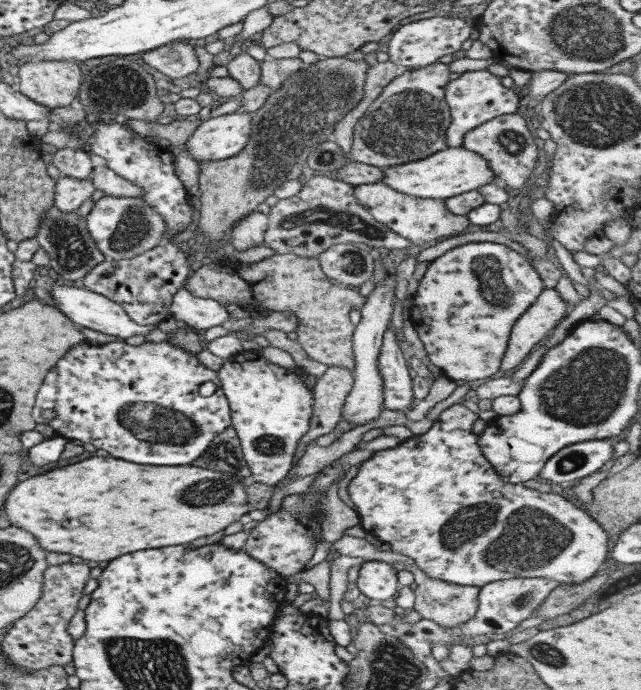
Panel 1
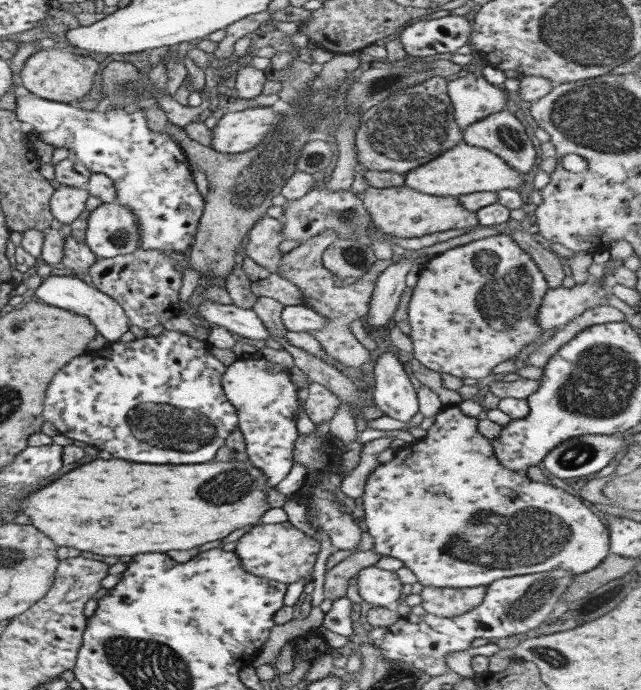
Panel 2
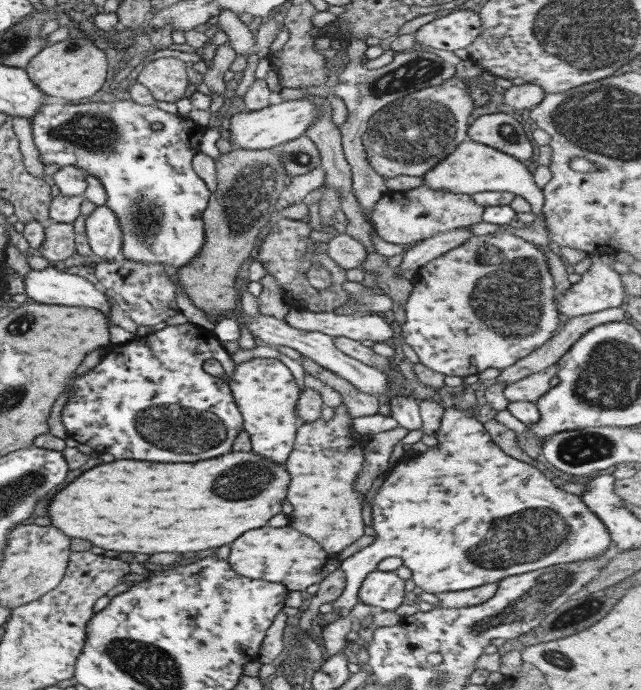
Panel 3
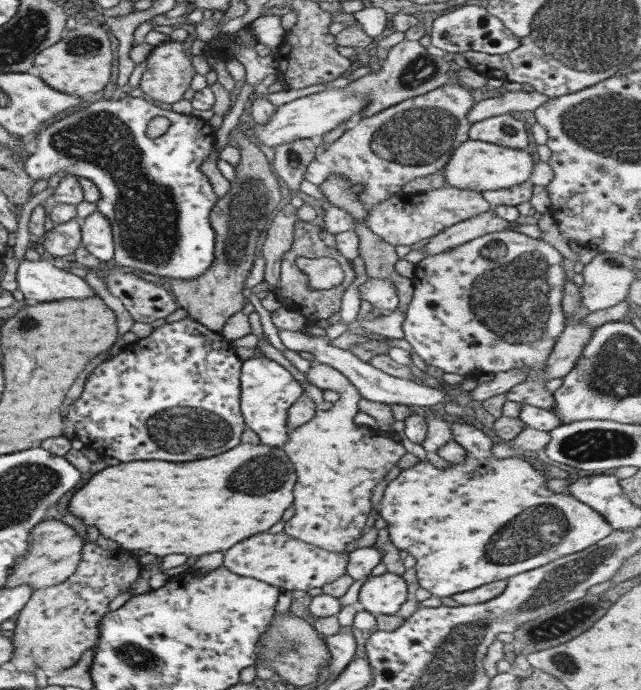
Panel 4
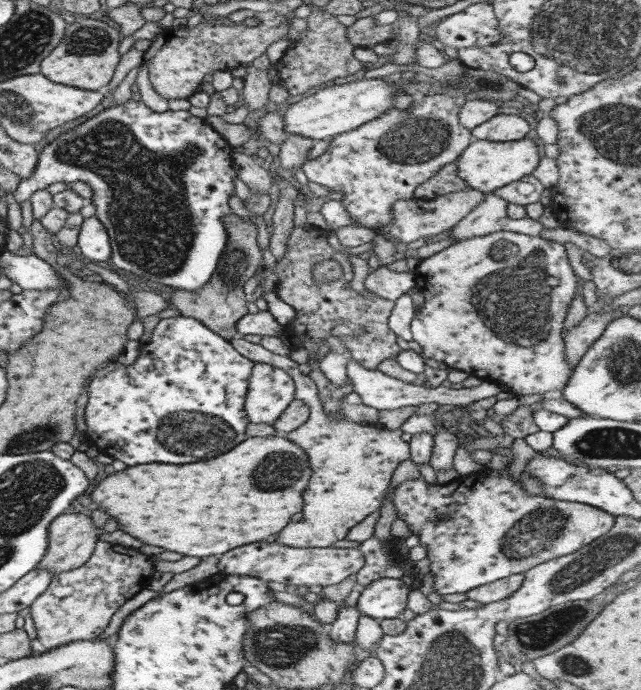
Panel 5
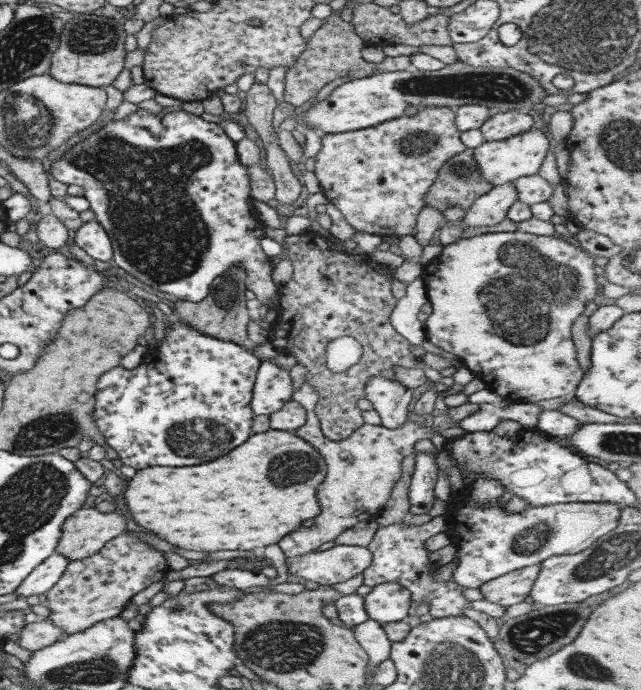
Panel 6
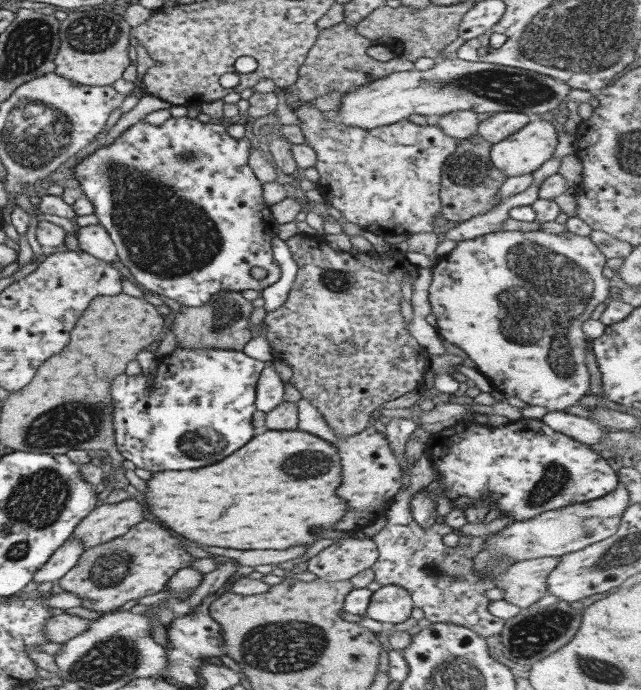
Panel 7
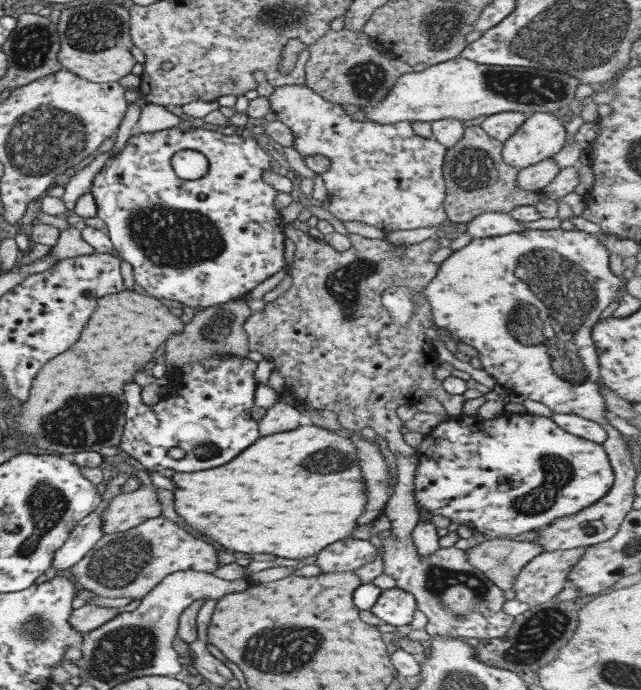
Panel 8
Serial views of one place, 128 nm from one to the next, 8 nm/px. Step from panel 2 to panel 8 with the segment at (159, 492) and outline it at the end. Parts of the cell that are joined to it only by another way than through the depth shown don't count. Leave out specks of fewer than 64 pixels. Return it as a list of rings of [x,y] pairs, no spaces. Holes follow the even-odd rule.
[[[304,422],[300,427],[288,432],[277,432],[268,436],[261,436],[253,445],[242,451],[232,461],[213,469],[201,470],[193,473],[181,473],[174,471],[171,481],[175,484],[173,492],[173,503],[176,512],[180,518],[184,518],[189,530],[196,532],[204,538],[210,538],[224,548],[234,550],[236,555],[242,554],[275,554],[282,558],[314,558],[326,546],[332,545],[333,542],[350,538],[350,533],[356,528],[357,518],[365,511],[367,490],[363,481],[362,471],[358,464],[357,450],[353,442],[332,430],[326,430],[320,426],[314,426],[311,423]]]

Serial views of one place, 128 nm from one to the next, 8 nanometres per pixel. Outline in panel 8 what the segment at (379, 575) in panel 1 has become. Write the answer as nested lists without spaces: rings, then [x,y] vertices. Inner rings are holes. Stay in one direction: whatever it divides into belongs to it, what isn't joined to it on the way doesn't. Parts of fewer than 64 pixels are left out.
[[[400,588],[383,590],[382,596],[370,610],[386,624],[399,629],[410,627],[414,612],[417,612],[417,603],[412,594]]]

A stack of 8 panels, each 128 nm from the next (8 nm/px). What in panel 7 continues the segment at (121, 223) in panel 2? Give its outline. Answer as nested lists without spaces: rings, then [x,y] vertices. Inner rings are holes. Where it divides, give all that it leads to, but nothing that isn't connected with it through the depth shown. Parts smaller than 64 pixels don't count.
[[[100,224],[80,227],[76,233],[81,251],[106,263],[117,261],[117,250],[111,236]]]

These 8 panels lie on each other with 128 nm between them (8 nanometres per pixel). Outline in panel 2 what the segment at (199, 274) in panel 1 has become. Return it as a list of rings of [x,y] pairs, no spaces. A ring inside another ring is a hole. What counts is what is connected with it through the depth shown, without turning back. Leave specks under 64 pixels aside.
[[[327,228],[318,236],[301,243],[294,250],[286,252],[282,258],[279,275],[300,288],[304,298],[303,304],[306,307],[313,308],[318,314],[327,318],[325,325],[320,330],[309,332],[318,342],[321,342],[327,356],[335,358],[345,366],[362,366],[370,360],[370,351],[354,337],[349,329],[349,324],[356,319],[363,320],[366,316],[380,273],[390,267],[393,261],[391,259],[376,260],[372,269],[364,272],[356,282],[338,285],[336,276],[323,266],[323,254],[328,248],[327,246],[330,246],[337,238],[338,234],[331,228]]]

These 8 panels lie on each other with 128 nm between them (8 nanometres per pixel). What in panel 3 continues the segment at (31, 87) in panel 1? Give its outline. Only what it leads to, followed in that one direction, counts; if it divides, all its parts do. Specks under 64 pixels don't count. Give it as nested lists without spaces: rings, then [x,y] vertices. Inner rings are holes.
[[[78,37],[66,38],[60,42],[51,43],[42,49],[28,62],[25,71],[30,80],[44,94],[64,98],[66,102],[90,98],[100,92],[102,84],[108,78],[108,61],[106,53],[96,47],[92,38]]]

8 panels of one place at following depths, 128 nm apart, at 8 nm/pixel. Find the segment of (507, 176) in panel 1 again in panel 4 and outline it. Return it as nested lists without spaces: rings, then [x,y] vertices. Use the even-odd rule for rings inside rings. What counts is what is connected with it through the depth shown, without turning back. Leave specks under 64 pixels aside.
[[[502,114],[476,122],[471,126],[469,136],[470,140],[522,151],[528,149],[530,142],[525,122],[513,118],[511,114]]]

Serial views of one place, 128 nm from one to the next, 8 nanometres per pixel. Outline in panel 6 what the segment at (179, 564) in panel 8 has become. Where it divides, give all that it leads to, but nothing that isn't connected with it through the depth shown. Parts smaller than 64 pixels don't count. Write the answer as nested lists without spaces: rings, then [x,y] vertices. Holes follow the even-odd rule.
[[[124,532],[96,554],[68,563],[60,580],[42,597],[48,600],[42,605],[50,610],[46,620],[68,635],[88,630],[98,622],[120,616],[132,597],[164,578],[169,570],[160,551]]]

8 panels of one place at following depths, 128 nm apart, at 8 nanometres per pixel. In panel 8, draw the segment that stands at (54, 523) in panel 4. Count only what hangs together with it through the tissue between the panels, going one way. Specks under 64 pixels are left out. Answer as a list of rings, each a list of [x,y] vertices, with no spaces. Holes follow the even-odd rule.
[[[136,469],[142,485],[133,492],[120,493],[109,500],[101,514],[104,534],[124,532],[142,522],[161,516],[162,507],[149,471]]]

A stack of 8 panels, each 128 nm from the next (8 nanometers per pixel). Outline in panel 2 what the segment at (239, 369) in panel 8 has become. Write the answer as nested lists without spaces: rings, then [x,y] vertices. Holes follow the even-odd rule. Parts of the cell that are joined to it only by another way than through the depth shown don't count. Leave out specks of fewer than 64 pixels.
[[[164,329],[157,336],[130,342],[120,340],[72,358],[50,382],[42,416],[74,440],[110,452],[114,458],[144,464],[186,464],[210,462],[226,437],[238,429],[238,415],[225,396],[222,377],[227,369],[213,354],[207,341],[179,331]]]

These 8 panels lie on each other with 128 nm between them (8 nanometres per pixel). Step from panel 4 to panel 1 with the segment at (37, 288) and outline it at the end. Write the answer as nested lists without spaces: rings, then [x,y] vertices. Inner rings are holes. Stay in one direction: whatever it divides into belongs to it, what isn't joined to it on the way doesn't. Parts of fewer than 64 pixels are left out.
[[[55,284],[50,293],[57,304],[56,308],[79,327],[91,328],[96,332],[102,332],[102,334],[108,334],[108,336],[117,336],[123,340],[130,338],[130,336],[146,336],[150,330],[157,327],[157,325],[144,326],[134,322],[117,302],[97,292],[90,292],[86,288],[73,287],[71,284]]]

